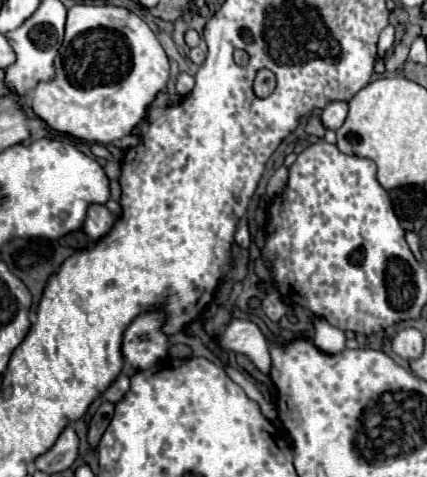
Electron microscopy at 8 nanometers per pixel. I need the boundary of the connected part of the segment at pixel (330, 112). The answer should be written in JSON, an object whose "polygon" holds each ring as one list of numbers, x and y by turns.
{"polygon":[[335,101,321,111,321,123,325,129,331,129,331,131,339,129,343,125,345,117,347,117,347,103,345,101]]}

